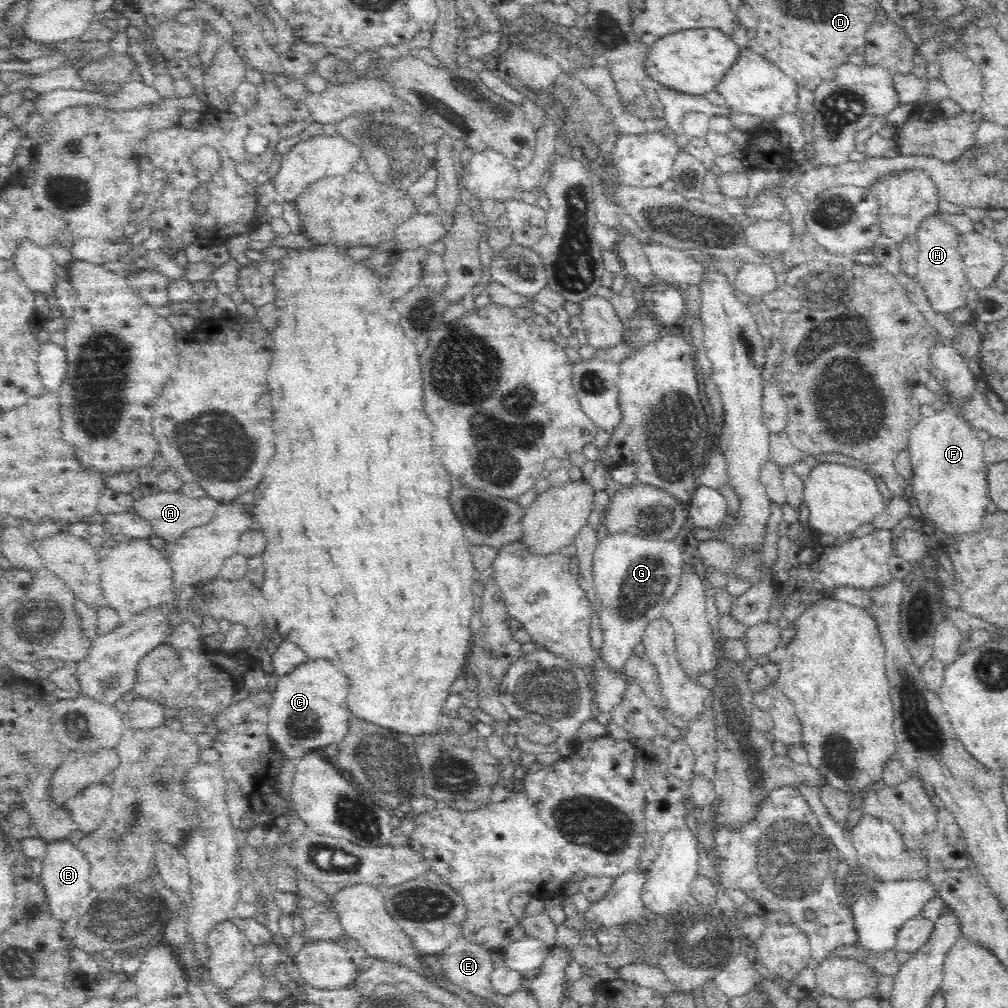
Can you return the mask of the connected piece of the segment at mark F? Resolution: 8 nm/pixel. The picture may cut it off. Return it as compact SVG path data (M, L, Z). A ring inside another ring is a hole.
M938 405L934 416L922 418L909 437L909 455L912 464L912 476L909 479L909 494L915 499L923 518L927 523L933 523L941 527L941 530L952 535L951 541L956 536L966 535L980 526L980 520L984 518L986 504L991 500L988 494L986 463L983 459L984 442L979 439L977 431L965 419L958 416L952 410Z

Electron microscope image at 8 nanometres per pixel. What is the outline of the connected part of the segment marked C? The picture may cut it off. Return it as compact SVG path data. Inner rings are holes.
M312 660L296 668L292 674L281 676L273 691L273 704L268 711L268 732L276 747L284 751L288 746L321 750L340 742L348 732L350 710L346 696L350 678L342 676L328 660Z

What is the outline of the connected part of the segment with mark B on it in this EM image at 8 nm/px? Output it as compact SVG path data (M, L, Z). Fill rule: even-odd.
M59 839L56 842L47 843L42 865L41 884L44 886L52 917L68 922L75 916L78 905L87 898L92 889L89 880L90 861L77 846L74 847L67 839Z

